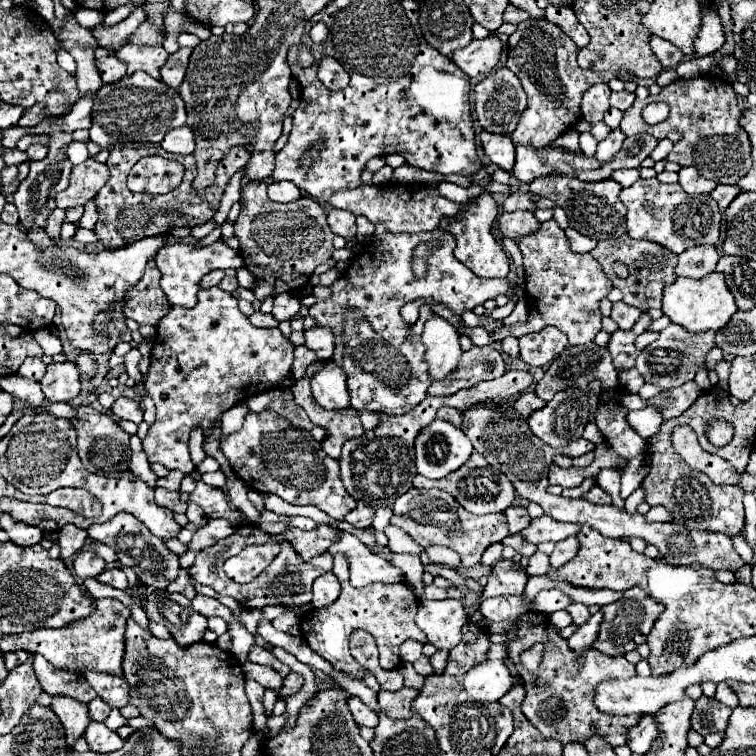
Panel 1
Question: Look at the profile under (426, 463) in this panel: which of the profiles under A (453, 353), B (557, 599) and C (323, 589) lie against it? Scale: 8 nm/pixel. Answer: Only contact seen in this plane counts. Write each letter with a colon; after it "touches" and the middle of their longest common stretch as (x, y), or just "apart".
A: apart
B: apart
C: apart

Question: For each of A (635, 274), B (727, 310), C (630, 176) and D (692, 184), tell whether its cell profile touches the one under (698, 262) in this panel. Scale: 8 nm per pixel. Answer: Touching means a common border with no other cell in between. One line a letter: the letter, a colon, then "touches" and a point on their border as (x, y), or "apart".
A: touches (676, 266)
B: touches (696, 278)
C: apart
D: apart

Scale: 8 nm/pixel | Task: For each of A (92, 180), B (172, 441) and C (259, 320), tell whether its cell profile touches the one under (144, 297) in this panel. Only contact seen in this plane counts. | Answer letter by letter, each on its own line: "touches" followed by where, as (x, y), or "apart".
A: apart
B: touches (163, 317)
C: apart

